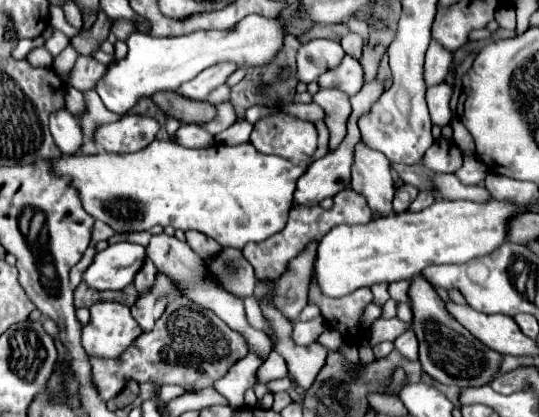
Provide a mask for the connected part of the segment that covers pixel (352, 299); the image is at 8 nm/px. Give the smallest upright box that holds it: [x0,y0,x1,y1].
[308,273,372,345]

